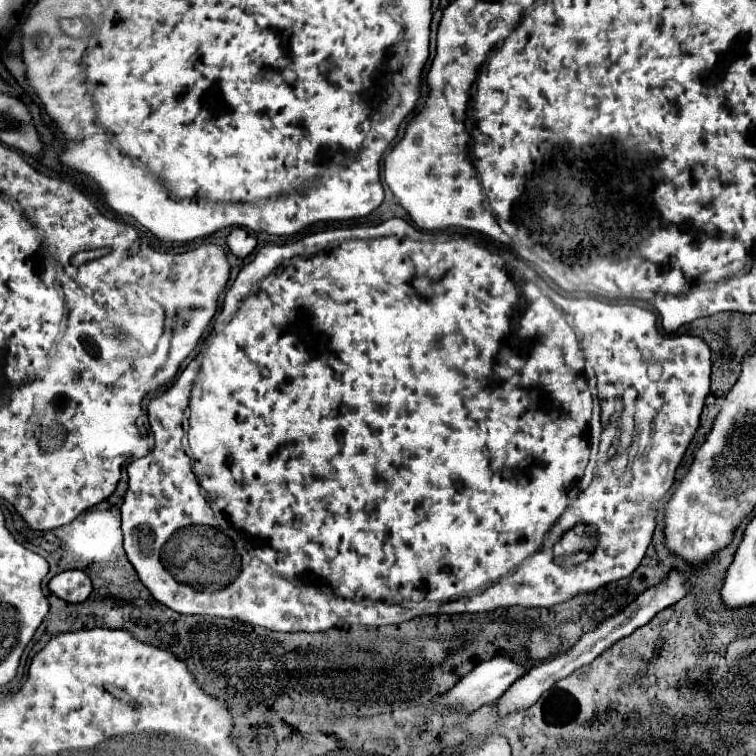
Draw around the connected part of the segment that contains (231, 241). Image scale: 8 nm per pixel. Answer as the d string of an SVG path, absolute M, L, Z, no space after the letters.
M233 229L231 231L231 235L227 237L227 245L229 245L229 249L231 249L231 253L233 255L237 255L237 257L247 257L253 249L255 249L255 245L257 245L257 239L253 237L253 235L249 235L245 229Z

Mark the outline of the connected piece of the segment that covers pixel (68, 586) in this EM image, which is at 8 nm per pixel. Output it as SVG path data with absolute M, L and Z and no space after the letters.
M63 571L49 581L49 589L67 603L83 603L93 591L85 571Z

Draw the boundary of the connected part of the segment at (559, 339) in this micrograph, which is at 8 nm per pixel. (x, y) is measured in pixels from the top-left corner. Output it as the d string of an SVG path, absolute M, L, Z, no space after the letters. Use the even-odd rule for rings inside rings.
M391 217L391 219L387 219L387 221L383 221L383 223L378 225L353 225L351 227L316 232L307 235L305 239L291 243L291 245L283 245L283 247L267 245L267 247L259 249L259 253L255 255L255 259L239 271L235 283L226 292L223 299L223 307L221 307L219 317L217 317L217 321L213 325L213 331L203 340L201 353L196 356L201 361L195 357L181 371L181 375L173 383L173 387L167 389L161 397L157 397L157 399L153 399L149 403L147 415L149 415L149 425L151 425L153 435L155 435L155 447L145 457L135 459L127 467L127 471L129 471L129 489L125 493L125 501L123 501L123 507L121 507L121 513L123 513L123 525L121 527L123 527L123 535L125 535L125 553L129 557L129 563L135 567L139 579L143 581L143 585L151 591L151 595L159 603L163 603L169 609L173 609L177 613L183 613L183 615L217 615L217 617L245 621L249 625L261 625L261 627L271 629L271 631L327 631L327 629L333 629L333 627L341 629L341 627L349 627L349 625L369 625L369 627L399 625L399 623L405 623L405 621L409 621L413 617L419 617L419 615L483 613L499 609L499 607L513 607L513 605L519 605L519 607L525 607L525 609L529 609L529 607L553 607L557 603L569 601L571 597L575 597L581 591L585 591L585 593L597 591L599 587L603 587L603 585L607 585L611 581L619 581L623 577L629 577L639 567L639 563L645 557L645 551L647 551L647 547L651 543L651 535L653 535L653 529L655 529L655 515L657 515L655 513L655 503L661 501L667 495L667 491L671 489L671 485L675 481L675 471L677 471L681 459L683 459L683 453L685 453L687 445L691 443L691 439L693 439L693 435L695 435L695 431L699 427L699 415L701 415L701 409L703 409L703 401L705 401L705 397L709 393L711 349L709 349L709 345L701 337L695 337L695 335L665 335L665 333L659 333L657 319L655 319L655 313L651 309L643 309L643 307L631 305L631 303L607 303L607 301L599 301L595 297L565 297L550 288L543 281L535 282L531 277L525 279L521 271L523 271L523 265L519 269L509 269L509 265L505 265L505 261L501 261L501 257L497 257L497 253L493 253L493 251L489 251L484 245L477 243L477 240L470 234L424 231L413 227L413 225L409 225L405 219L399 219L399 217ZM624 390L637 391L635 405L633 405L634 413L632 413L636 421L632 435L632 444L635 444L633 445L635 447L633 451L635 453L633 453L633 457L627 457L627 453L623 457L613 457L615 445L603 443L603 447L601 447L601 441L603 441L603 437L601 437L603 435L603 423L605 423L605 429L609 429L609 405L605 401L611 401L611 399L617 397L619 403L621 403ZM579 488L580 492L585 491L579 495L579 499L573 505L569 505L571 497L579 491ZM189 525L205 525L209 529L177 531L177 529L183 529L183 527L189 527ZM577 527L583 529L583 533L577 533L579 535L577 541L581 541L579 547L577 547L577 551L563 553L563 535L567 531L577 529ZM585 551L587 551L587 559L577 563L575 553L581 555Z

